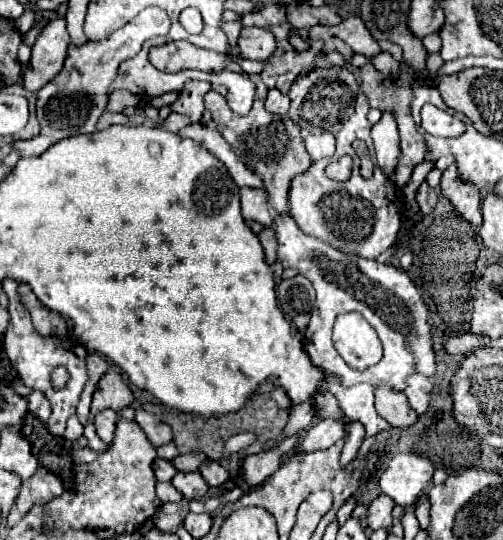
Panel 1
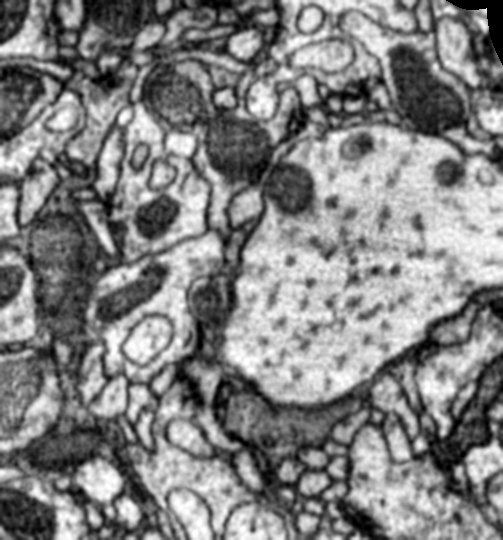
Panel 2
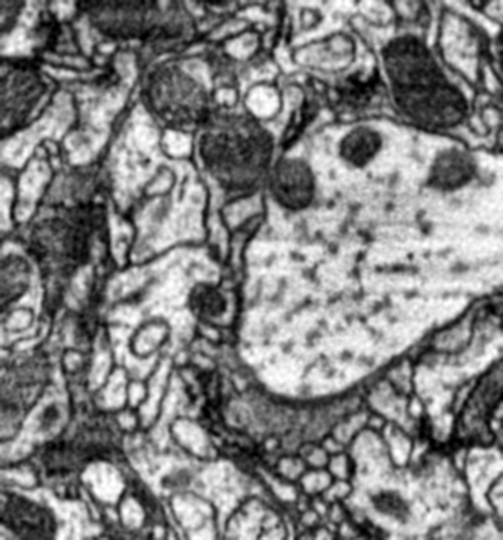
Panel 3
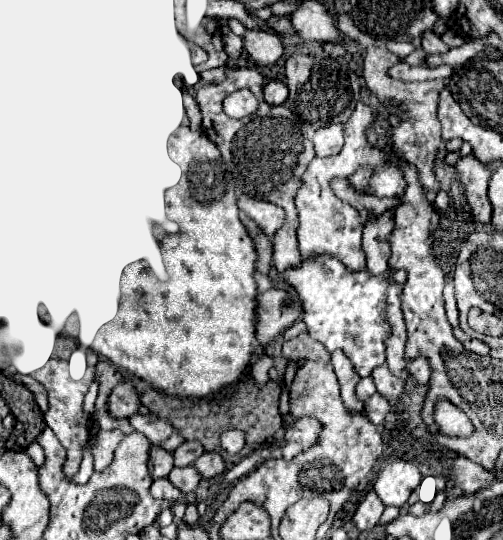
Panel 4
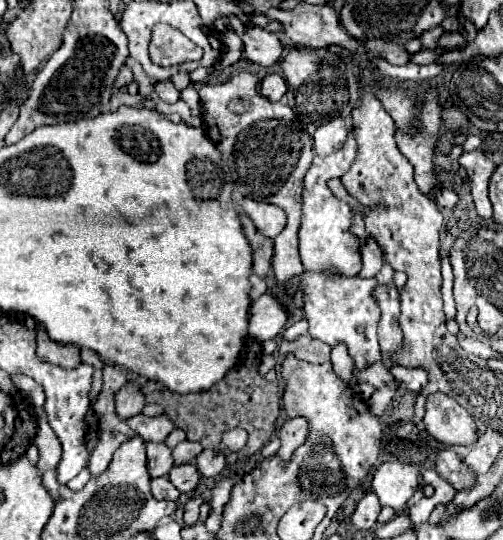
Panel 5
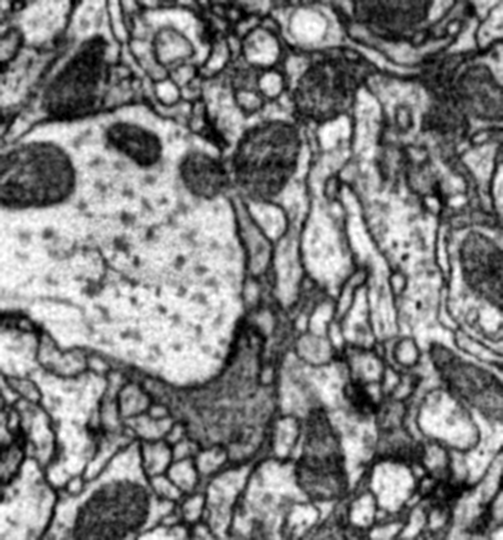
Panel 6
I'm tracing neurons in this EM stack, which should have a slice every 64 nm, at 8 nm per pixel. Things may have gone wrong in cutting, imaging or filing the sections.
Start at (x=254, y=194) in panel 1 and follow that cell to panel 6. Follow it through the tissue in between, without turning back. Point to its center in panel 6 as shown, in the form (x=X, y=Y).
(x=272, y=221)

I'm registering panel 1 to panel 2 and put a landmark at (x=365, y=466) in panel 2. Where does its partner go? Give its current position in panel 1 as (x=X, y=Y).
(x=137, y=466)

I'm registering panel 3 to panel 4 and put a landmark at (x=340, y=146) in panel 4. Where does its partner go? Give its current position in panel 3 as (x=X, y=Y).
(x=162, y=146)

